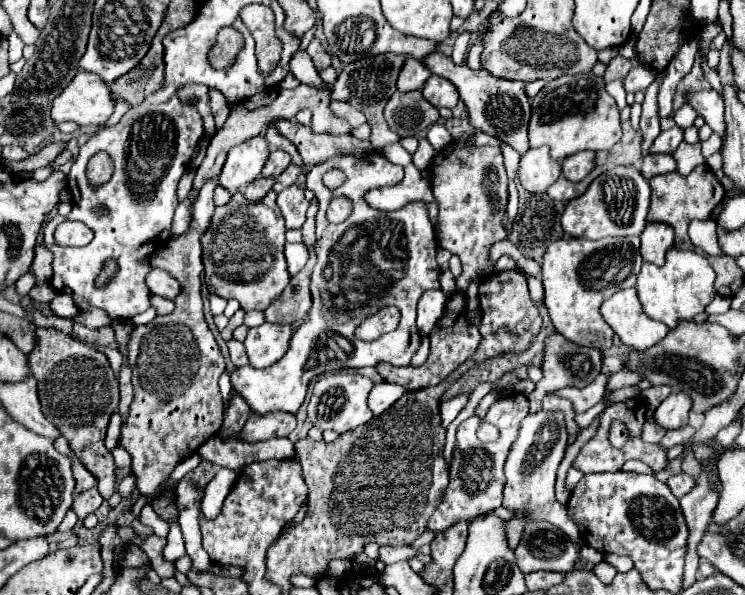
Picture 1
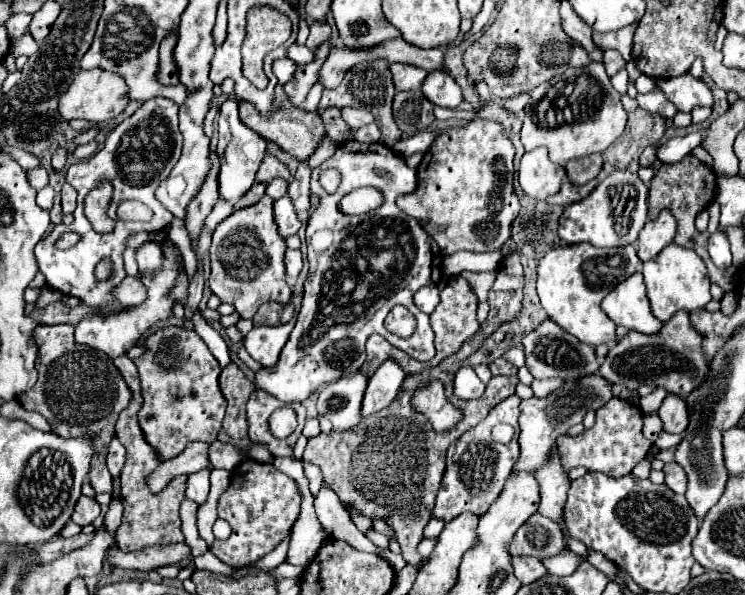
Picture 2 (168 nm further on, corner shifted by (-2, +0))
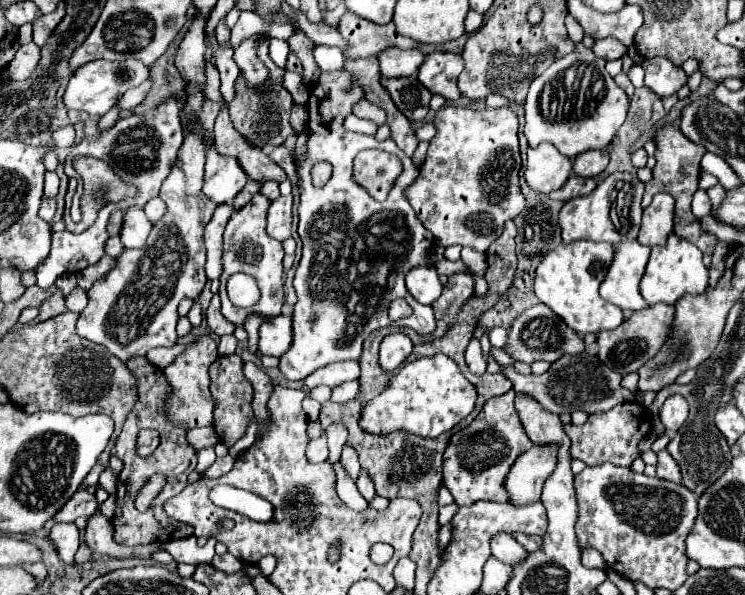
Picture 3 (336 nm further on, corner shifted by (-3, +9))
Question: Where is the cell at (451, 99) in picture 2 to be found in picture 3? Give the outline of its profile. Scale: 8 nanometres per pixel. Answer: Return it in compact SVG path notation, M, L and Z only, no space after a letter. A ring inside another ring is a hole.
M431 53L419 67L417 79L437 95L443 95L447 101L457 101L461 97L457 87L457 77L463 71L463 57L457 53Z

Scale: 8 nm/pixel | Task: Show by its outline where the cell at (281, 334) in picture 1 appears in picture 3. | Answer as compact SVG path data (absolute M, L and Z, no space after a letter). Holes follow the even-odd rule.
M279 315L275 319L269 319L259 327L259 353L281 357L283 353L289 351L291 339L293 339L291 317Z

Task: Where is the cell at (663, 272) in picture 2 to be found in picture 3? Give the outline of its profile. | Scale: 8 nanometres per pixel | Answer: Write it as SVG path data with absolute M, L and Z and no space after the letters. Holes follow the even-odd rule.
M671 233L667 239L667 245L651 249L651 257L649 257L645 275L641 277L639 291L647 301L647 305L655 305L655 303L673 305L685 293L705 291L707 283L709 283L709 273L707 273L707 267L703 265L703 253L689 241L679 239L675 233Z

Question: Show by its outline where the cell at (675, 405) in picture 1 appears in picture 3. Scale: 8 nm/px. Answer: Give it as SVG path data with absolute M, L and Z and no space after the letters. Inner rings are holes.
M673 395L661 407L661 423L667 431L679 431L689 415L689 405L681 395Z

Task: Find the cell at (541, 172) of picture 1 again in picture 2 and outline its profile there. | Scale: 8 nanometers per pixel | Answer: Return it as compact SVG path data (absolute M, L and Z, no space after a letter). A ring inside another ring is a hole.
M546 148L530 150L520 160L520 186L528 196L536 200L546 200L550 194L556 194L564 176L566 170L560 164L550 162Z

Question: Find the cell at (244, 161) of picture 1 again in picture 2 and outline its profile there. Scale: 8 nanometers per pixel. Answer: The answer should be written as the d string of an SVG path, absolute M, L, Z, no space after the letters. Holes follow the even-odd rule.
M236 96L228 98L224 102L224 106L220 108L220 118L218 118L218 156L220 156L220 172L218 172L218 184L220 184L220 196L228 202L236 202L240 196L246 194L246 190L250 190L250 186L254 184L254 176L264 160L266 152L266 140L262 136L258 136L254 130L246 128L246 124L242 124L238 111L238 102Z

